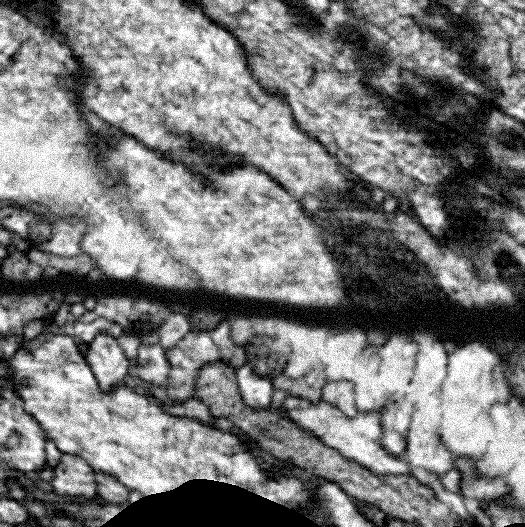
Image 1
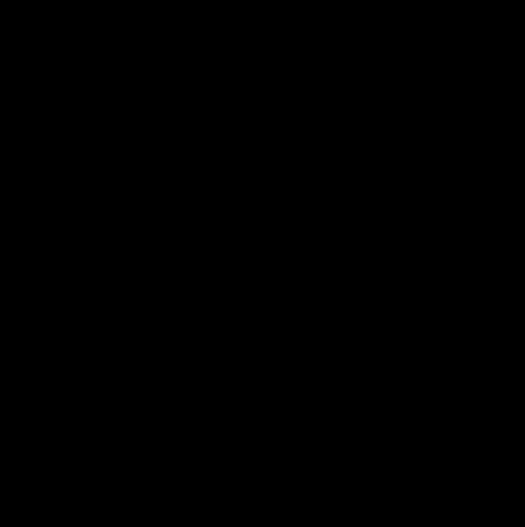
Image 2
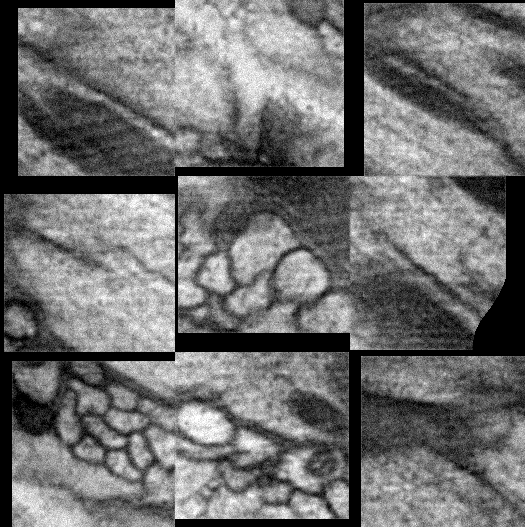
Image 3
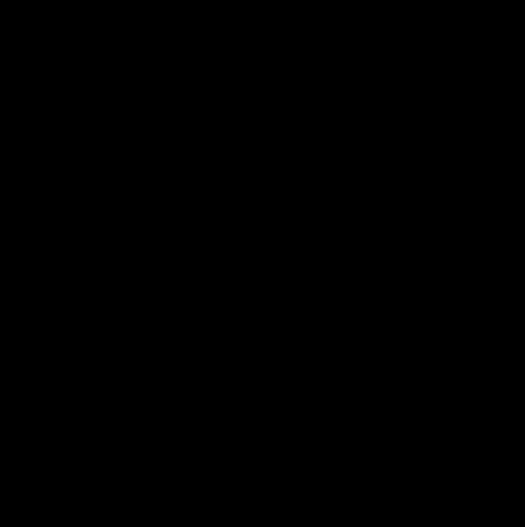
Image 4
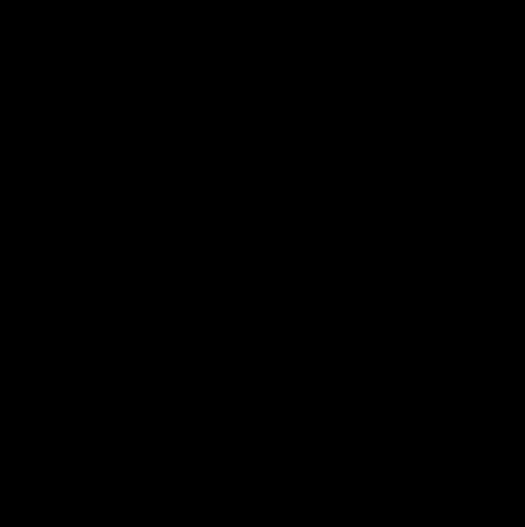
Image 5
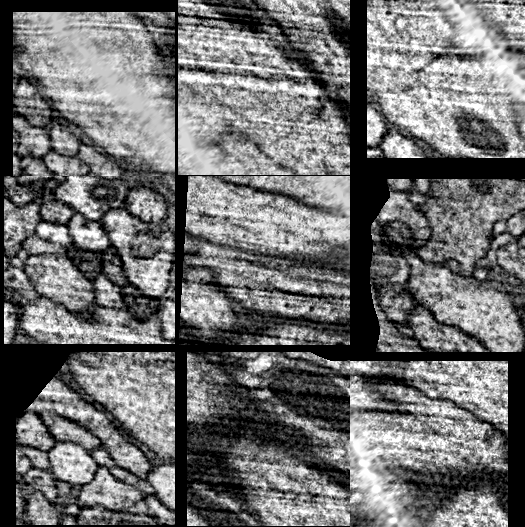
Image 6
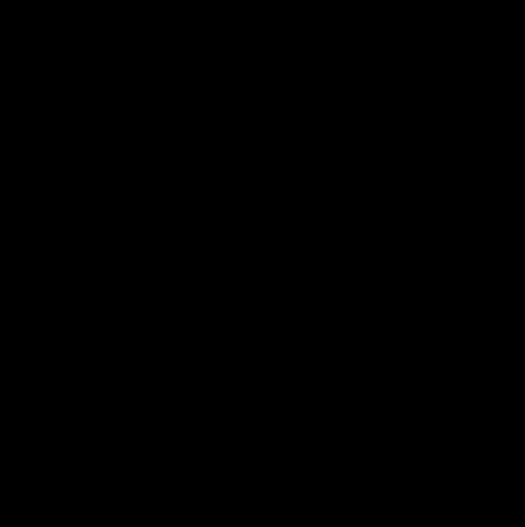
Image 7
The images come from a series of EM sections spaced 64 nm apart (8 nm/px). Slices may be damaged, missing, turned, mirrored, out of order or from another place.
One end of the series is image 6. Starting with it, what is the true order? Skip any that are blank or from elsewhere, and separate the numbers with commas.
6, 3, 1

